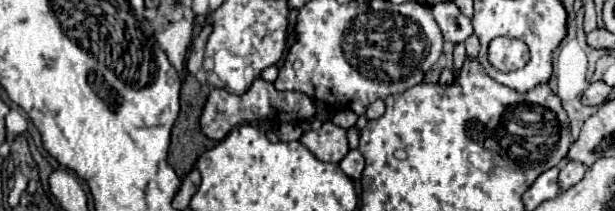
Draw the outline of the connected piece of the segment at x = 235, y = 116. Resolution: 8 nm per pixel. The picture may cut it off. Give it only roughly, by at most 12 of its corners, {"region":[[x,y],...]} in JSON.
{"region":[[254,79],[244,95],[214,89],[200,125],[206,137],[262,117],[304,123],[314,101]]}

